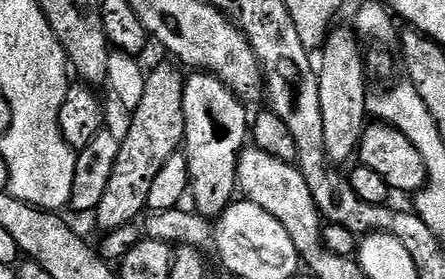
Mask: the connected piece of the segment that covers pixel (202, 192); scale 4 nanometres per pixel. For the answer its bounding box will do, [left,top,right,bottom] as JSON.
[182,72,250,220]

